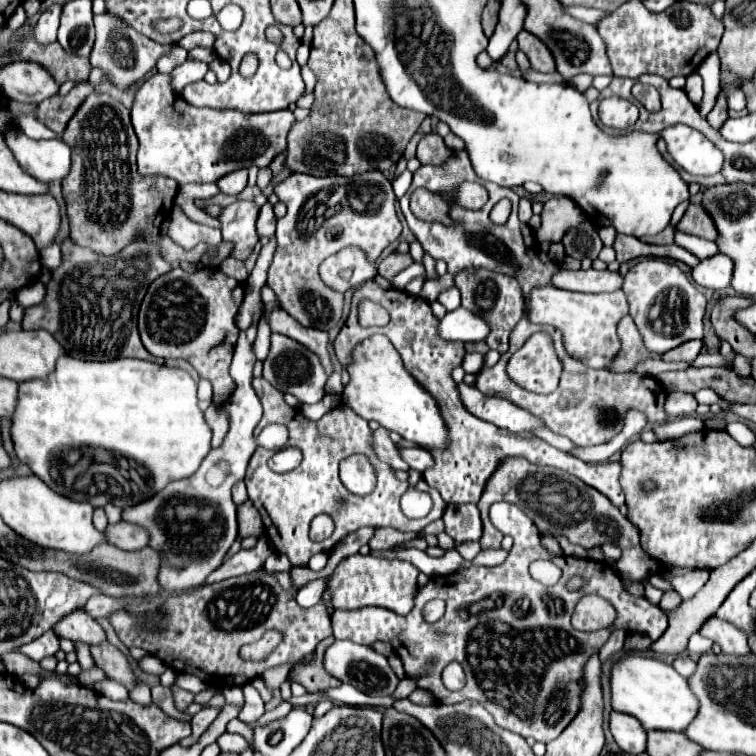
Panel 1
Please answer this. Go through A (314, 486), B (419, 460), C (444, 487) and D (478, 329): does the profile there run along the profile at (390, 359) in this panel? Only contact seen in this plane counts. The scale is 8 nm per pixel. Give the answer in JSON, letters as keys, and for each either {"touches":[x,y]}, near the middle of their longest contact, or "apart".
{"A":{"touches":[357,413]},"B":{"touches":[424,447]},"C":{"touches":[412,377]},"D":"apart"}

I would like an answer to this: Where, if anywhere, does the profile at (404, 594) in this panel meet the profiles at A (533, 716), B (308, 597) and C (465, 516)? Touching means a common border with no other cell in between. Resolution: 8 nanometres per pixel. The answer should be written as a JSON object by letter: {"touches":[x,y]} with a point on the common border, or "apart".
{"A":{"touches":[383,607]},"B":{"touches":[328,581]},"C":"apart"}

